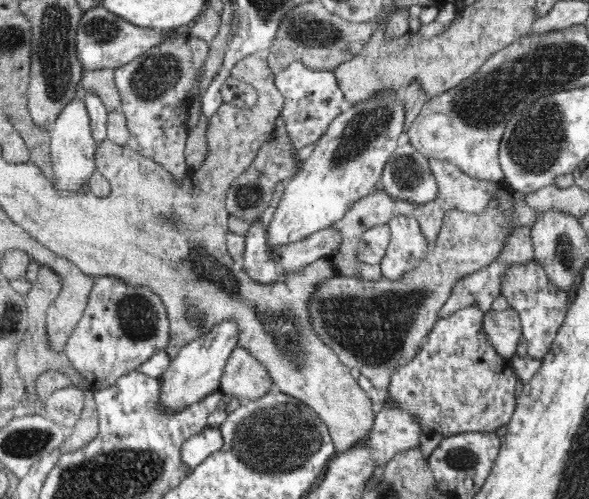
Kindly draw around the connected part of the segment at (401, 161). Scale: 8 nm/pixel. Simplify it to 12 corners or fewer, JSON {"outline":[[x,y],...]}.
{"outline":[[408,140],[378,187],[415,206],[439,198],[428,159]]}

